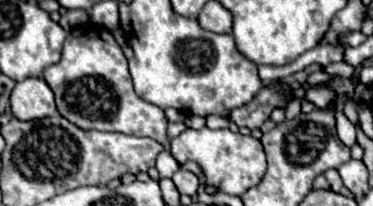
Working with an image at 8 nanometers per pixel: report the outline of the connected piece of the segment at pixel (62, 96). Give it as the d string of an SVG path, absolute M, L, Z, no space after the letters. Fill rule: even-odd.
M97 27L97 31L85 29L81 33L71 33L63 43L61 61L47 67L43 71L43 79L55 93L59 113L77 127L153 137L164 150L170 150L170 139L167 137L169 121L165 113L135 93L127 59L107 29Z

